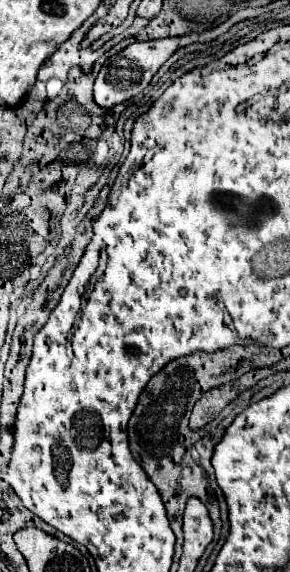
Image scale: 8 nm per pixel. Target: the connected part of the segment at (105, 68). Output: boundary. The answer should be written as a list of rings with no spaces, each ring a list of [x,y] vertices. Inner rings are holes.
[[[209,29],[209,31],[203,31],[203,33],[187,33],[183,37],[163,37],[163,39],[133,41],[133,43],[129,43],[123,51],[119,51],[113,57],[109,57],[101,65],[101,71],[99,71],[97,79],[95,79],[95,89],[93,89],[95,103],[99,107],[103,107],[103,109],[111,109],[117,103],[123,103],[123,101],[139,95],[149,85],[149,81],[157,73],[157,69],[175,53],[175,49],[185,47],[185,45],[191,45],[195,41],[211,41],[211,39],[217,37],[217,33],[219,31]]]

